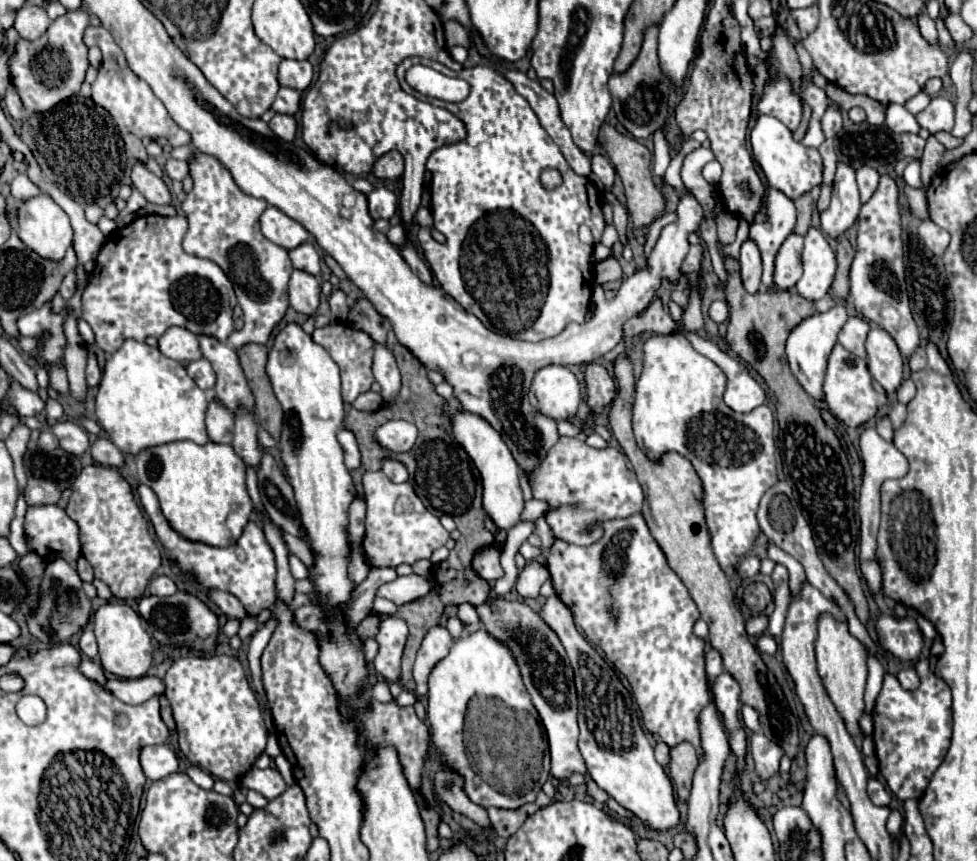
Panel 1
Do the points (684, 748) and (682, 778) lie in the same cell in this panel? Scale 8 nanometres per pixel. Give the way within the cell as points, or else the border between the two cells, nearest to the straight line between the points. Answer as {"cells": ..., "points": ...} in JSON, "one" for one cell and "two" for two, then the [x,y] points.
{"cells":"one","points":[[686,763]]}

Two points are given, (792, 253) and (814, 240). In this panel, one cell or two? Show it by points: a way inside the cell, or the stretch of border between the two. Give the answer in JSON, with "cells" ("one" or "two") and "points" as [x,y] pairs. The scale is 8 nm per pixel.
{"cells":"two","points":[[794,291],[795,285],[798,283],[798,280],[800,280],[803,274],[802,252],[804,245],[804,237]]}

